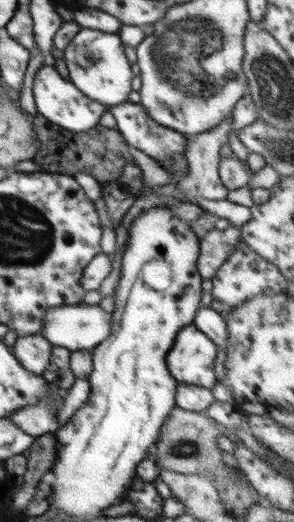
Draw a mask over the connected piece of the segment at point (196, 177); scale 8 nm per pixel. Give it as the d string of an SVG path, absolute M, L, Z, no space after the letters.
M232 115L227 116L222 123L212 127L203 134L188 136L185 156L189 162L189 174L176 182L179 191L187 198L183 202L191 202L192 199L207 198L208 200L222 200L227 198L229 190L224 187L218 175L220 160L220 148L228 143L228 134L232 130Z

